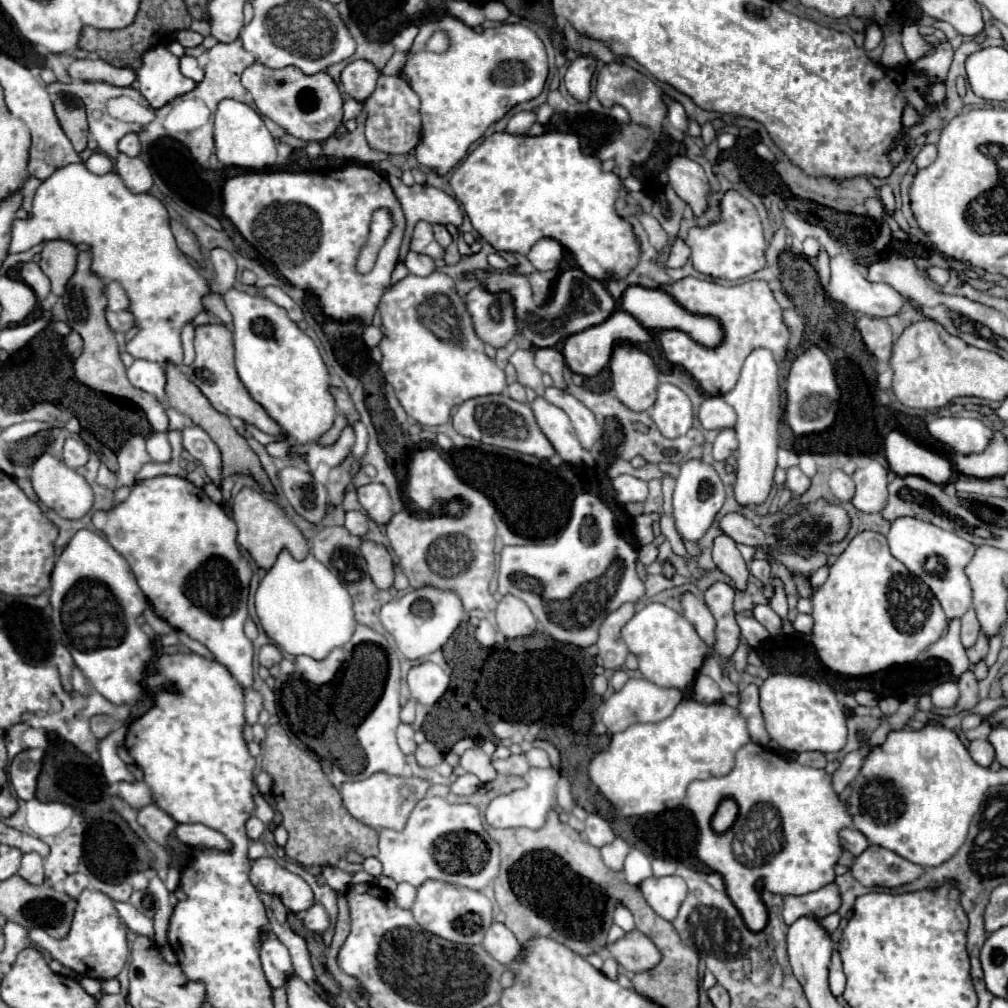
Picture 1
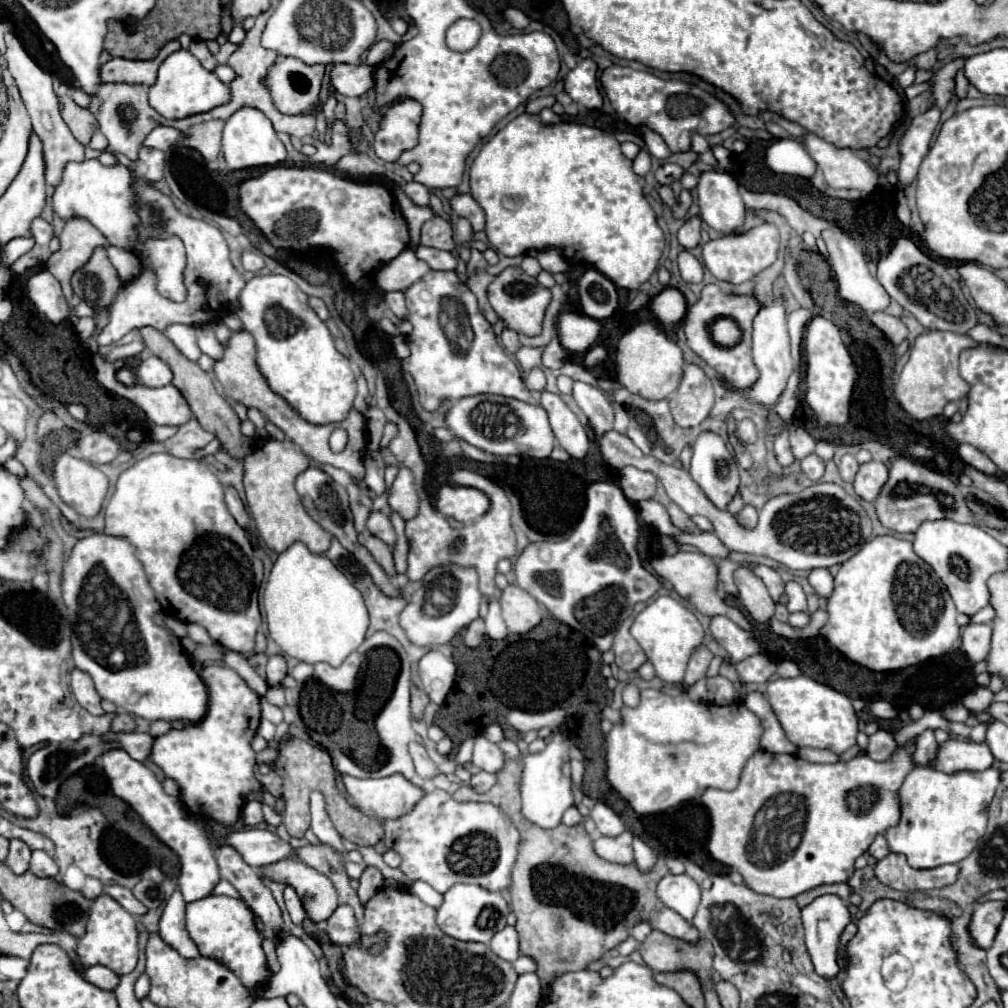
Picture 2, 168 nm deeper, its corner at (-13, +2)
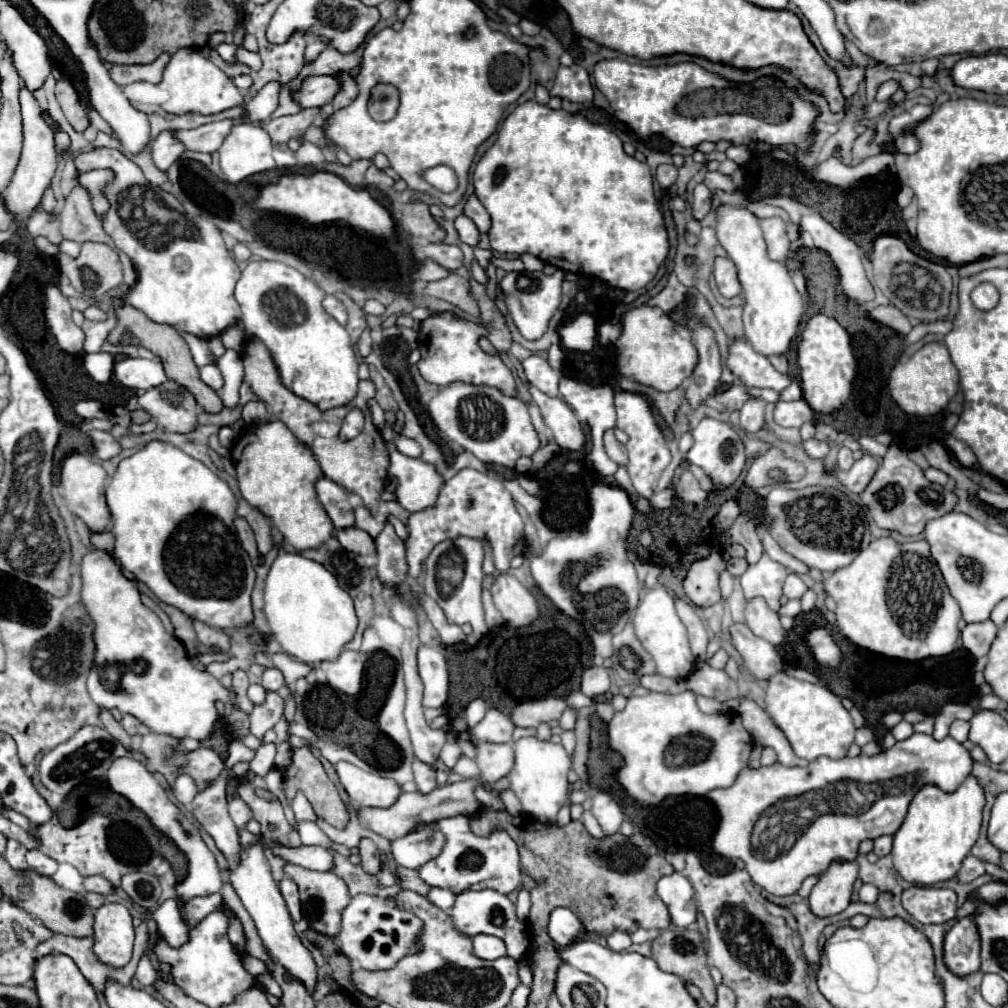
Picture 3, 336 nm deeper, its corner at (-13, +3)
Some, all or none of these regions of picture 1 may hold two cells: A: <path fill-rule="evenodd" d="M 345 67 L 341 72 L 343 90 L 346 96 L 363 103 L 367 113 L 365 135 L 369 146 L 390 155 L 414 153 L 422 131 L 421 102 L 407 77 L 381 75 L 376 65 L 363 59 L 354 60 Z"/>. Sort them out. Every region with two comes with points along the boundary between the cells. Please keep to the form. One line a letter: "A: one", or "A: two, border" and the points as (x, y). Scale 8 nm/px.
A: two, border (381, 75), (376, 81), (376, 86), (371, 94), (362, 102)

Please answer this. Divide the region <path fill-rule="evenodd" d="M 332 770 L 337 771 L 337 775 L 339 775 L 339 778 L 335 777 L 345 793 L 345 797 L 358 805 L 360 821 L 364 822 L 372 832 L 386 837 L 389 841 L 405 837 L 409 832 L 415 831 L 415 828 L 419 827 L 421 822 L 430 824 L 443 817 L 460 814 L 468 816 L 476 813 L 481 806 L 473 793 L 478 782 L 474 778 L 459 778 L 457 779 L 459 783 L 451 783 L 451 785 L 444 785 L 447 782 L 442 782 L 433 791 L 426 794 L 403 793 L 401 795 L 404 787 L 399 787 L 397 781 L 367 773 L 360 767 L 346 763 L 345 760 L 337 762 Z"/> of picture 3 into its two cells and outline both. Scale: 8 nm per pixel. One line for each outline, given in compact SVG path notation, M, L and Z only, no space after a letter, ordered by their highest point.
M345 760L332 767L337 771L336 780L341 786L345 797L352 800L359 808L388 808L397 802L404 787L397 785L393 779L385 779L373 773L367 773L360 767Z
M459 778L457 780L459 783L451 783L451 785L444 785L447 782L439 783L438 787L426 794L403 793L397 798L397 802L394 802L394 805L390 805L385 809L359 808L358 817L372 832L386 837L389 841L394 841L397 838L405 837L409 832L415 831L415 828L419 827L421 822L430 824L443 817L460 814L468 816L476 813L481 806L473 793L478 780L474 778Z

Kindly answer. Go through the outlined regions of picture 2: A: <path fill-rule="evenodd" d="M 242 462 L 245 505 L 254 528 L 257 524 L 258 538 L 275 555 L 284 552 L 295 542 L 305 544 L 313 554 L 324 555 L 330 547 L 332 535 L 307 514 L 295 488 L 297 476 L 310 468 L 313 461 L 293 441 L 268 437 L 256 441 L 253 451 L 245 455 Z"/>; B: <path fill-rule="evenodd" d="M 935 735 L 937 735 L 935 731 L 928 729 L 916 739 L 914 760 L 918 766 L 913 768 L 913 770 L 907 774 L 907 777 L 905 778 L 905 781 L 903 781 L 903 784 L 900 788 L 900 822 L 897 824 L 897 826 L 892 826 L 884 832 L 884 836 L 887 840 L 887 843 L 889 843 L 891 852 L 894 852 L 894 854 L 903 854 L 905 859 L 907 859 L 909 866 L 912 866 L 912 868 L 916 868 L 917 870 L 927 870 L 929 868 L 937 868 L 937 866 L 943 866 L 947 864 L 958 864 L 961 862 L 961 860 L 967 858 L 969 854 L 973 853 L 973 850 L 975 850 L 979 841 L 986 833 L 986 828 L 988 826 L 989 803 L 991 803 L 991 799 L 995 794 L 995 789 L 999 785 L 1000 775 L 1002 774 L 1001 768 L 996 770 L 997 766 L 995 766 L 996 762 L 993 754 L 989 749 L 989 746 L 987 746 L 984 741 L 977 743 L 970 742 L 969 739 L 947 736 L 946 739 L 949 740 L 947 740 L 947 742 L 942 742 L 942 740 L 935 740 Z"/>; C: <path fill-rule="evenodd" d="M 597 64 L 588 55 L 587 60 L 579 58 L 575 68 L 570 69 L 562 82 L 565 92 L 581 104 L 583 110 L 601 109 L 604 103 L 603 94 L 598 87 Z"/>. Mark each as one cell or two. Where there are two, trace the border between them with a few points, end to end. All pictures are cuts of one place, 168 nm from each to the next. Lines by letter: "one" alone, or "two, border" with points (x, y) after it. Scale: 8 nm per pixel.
A: one
B: two, border (939, 741), (927, 763), (939, 771), (980, 771), (994, 766)
C: one

